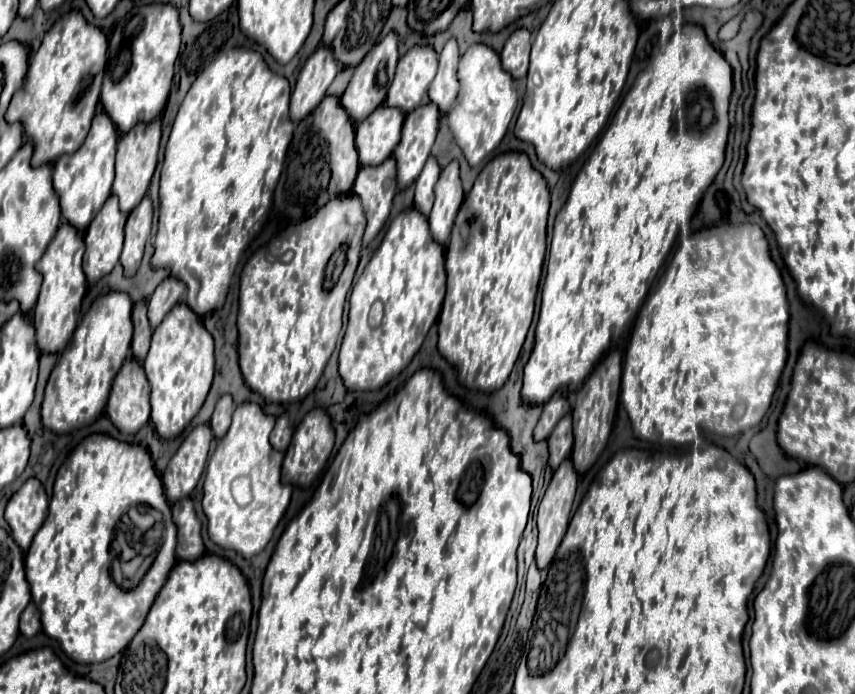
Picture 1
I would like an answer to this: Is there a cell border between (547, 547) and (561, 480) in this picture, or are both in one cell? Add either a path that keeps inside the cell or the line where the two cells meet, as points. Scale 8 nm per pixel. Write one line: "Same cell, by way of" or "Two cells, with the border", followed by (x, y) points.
Same cell, by way of (546, 544)

